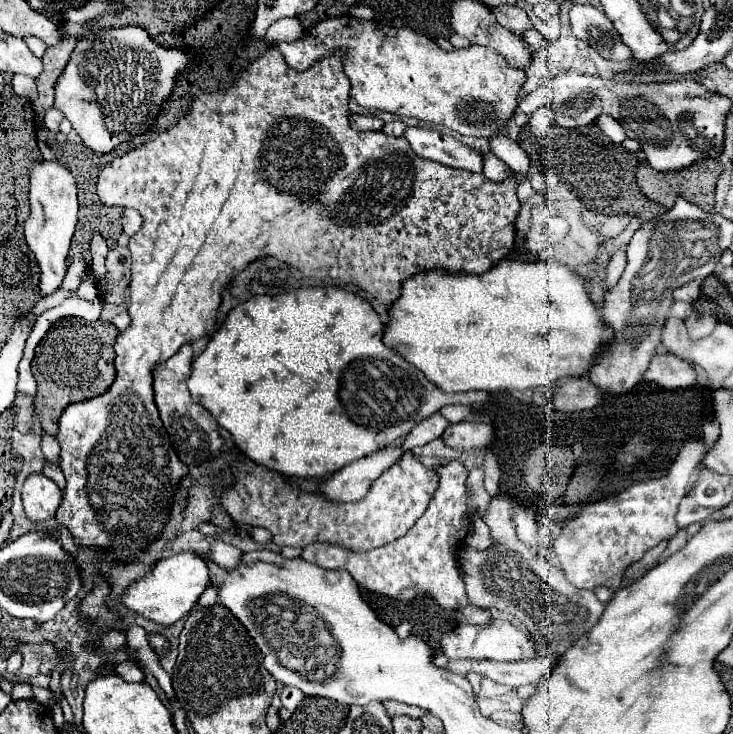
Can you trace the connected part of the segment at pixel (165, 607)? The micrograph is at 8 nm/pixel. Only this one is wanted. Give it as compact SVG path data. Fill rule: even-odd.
M186 550L186 552L160 560L152 568L152 572L148 572L142 580L138 580L136 584L132 584L126 590L122 600L130 610L142 614L144 618L170 626L176 620L180 620L182 616L186 616L190 612L190 608L194 608L194 604L200 600L202 592L208 586L210 586L210 578L208 578L208 566L206 566L204 554Z

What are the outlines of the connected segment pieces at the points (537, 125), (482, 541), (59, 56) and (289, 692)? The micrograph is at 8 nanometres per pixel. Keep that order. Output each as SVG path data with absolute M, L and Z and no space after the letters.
M542 106L530 116L530 132L534 136L544 136L554 126L554 110L550 106Z
M472 520L470 524L470 532L466 536L466 544L478 550L486 550L488 546L492 546L492 538L490 538L490 528L486 526L484 520Z
M62 38L56 46L48 48L44 58L42 58L42 64L44 64L44 70L40 74L40 78L36 78L38 82L38 106L42 110L48 110L52 108L52 102L54 102L54 86L56 86L56 80L58 76L62 74L74 46L76 46L78 38L70 40L70 38Z
M284 686L282 692L280 692L280 702L282 702L282 706L284 706L286 710L290 710L290 712L296 710L296 706L302 702L302 698L304 698L304 694L302 694L300 690L292 688L292 686Z

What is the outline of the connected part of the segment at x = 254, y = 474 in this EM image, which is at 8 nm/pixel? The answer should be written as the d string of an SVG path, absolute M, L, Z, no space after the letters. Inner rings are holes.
M404 452L404 456L370 486L360 502L348 504L332 504L316 494L298 492L286 484L282 474L250 460L236 466L234 476L236 486L222 494L222 506L234 520L268 528L278 546L304 548L314 542L332 542L356 552L366 552L404 536L426 512L430 498L440 484L440 474L436 476L432 468L424 466L414 452Z

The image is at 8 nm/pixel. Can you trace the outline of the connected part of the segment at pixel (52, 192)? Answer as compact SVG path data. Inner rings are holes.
M38 160L28 168L30 176L30 216L24 224L26 244L34 252L42 276L40 276L40 292L42 296L58 290L64 274L66 274L66 258L70 240L74 234L74 226L78 222L78 200L76 200L76 180L72 172L58 160Z

